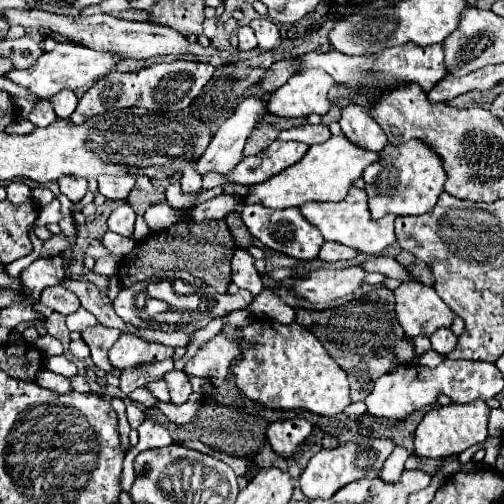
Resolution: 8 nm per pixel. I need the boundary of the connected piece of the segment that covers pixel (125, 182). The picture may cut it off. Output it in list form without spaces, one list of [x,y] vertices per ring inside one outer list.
[[[100,176],[98,192],[110,200],[126,200],[130,190],[134,188],[134,176]]]

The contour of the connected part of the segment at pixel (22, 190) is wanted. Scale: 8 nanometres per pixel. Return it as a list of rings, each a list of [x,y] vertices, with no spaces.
[[[12,182],[12,184],[8,184],[6,186],[6,192],[8,192],[8,200],[12,202],[12,204],[26,204],[26,202],[30,202],[30,188],[26,186],[26,184],[22,184],[22,182]]]

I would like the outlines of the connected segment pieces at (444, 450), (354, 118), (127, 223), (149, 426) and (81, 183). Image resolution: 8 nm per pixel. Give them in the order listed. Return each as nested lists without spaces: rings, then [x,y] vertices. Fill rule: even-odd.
[[[476,400],[472,404],[450,404],[432,408],[414,432],[414,452],[420,458],[448,458],[464,452],[474,444],[482,444],[488,438],[488,414],[486,402]]]
[[[352,102],[352,104],[348,104],[348,108],[344,108],[342,118],[340,118],[340,126],[342,126],[342,132],[352,142],[356,142],[364,148],[384,150],[384,146],[388,144],[384,132],[376,124],[376,120],[370,116],[368,108],[364,108],[360,104]]]
[[[122,202],[108,218],[108,228],[120,236],[132,236],[136,212],[128,202]]]
[[[146,418],[138,426],[138,434],[140,434],[140,442],[134,446],[136,452],[148,450],[148,448],[156,448],[156,446],[168,446],[168,444],[172,444],[170,432],[162,424],[150,420],[150,418]]]
[[[62,176],[58,180],[58,184],[60,184],[60,192],[64,196],[68,196],[72,202],[82,200],[88,190],[88,182],[84,178],[76,178],[76,176]]]

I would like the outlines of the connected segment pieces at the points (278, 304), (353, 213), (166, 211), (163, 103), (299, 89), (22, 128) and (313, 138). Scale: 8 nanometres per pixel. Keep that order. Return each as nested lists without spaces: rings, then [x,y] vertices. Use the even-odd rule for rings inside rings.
[[[264,288],[256,300],[248,304],[248,310],[260,318],[278,320],[282,324],[294,322],[294,310],[276,294],[274,288]]]
[[[356,186],[350,188],[348,196],[342,202],[306,202],[300,206],[300,210],[304,218],[322,232],[324,240],[340,242],[358,252],[382,254],[390,244],[396,242],[396,232],[394,232],[396,216],[386,214],[380,220],[372,220],[370,210],[368,210],[368,194]]]
[[[158,202],[154,204],[146,214],[144,214],[144,220],[146,224],[150,226],[152,232],[158,232],[158,230],[166,230],[170,224],[178,222],[182,218],[184,212],[178,212],[174,210],[168,202]]]
[[[174,60],[174,62],[160,62],[140,72],[110,72],[104,78],[96,80],[92,88],[80,98],[76,112],[72,114],[74,124],[84,124],[88,118],[96,114],[104,114],[106,110],[120,110],[142,106],[148,110],[184,110],[190,102],[198,96],[198,92],[206,86],[206,82],[214,74],[214,66],[206,62],[192,62],[192,60]]]
[[[300,70],[270,96],[268,108],[272,108],[272,114],[288,118],[310,114],[322,116],[332,106],[328,94],[334,86],[346,88],[324,70]]]
[[[18,120],[18,122],[12,122],[12,124],[8,124],[6,132],[8,132],[8,134],[28,134],[28,132],[32,132],[34,128],[36,128],[34,124],[30,124],[30,122],[24,122],[24,120]]]
[[[304,124],[304,126],[296,126],[290,130],[282,130],[278,134],[280,140],[298,140],[298,142],[306,142],[306,144],[320,144],[326,142],[330,138],[330,130],[324,124]]]

